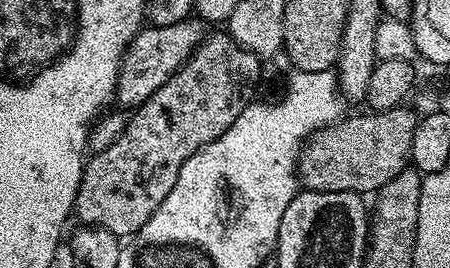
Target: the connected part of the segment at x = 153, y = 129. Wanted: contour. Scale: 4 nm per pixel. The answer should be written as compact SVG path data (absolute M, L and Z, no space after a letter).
M224 30L214 31L217 31L214 35L213 32L206 34L193 56L132 112L133 117L131 115L128 118L121 136L86 162L75 204L76 218L81 218L80 222L84 226L99 227L118 237L136 236L143 225L149 223L159 205L163 205L167 193L178 186L185 162L187 167L202 147L214 143L237 120L239 113L243 113L243 109L254 102L256 95L253 94L261 83L262 60L255 53L240 47Z

